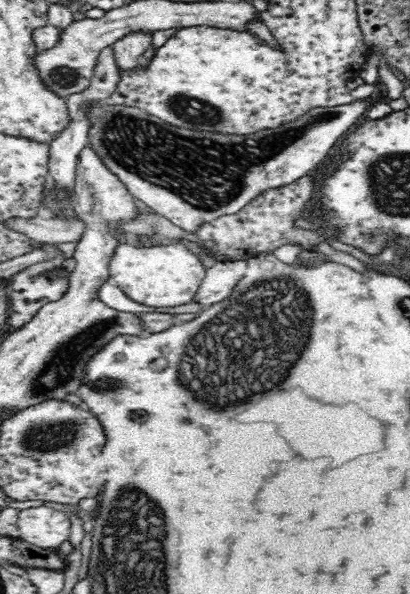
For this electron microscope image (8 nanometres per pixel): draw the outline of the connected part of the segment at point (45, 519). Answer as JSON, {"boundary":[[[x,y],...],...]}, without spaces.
{"boundary":[[[45,505],[21,510],[16,526],[21,532],[20,539],[41,550],[57,550],[71,532],[69,517]]]}

